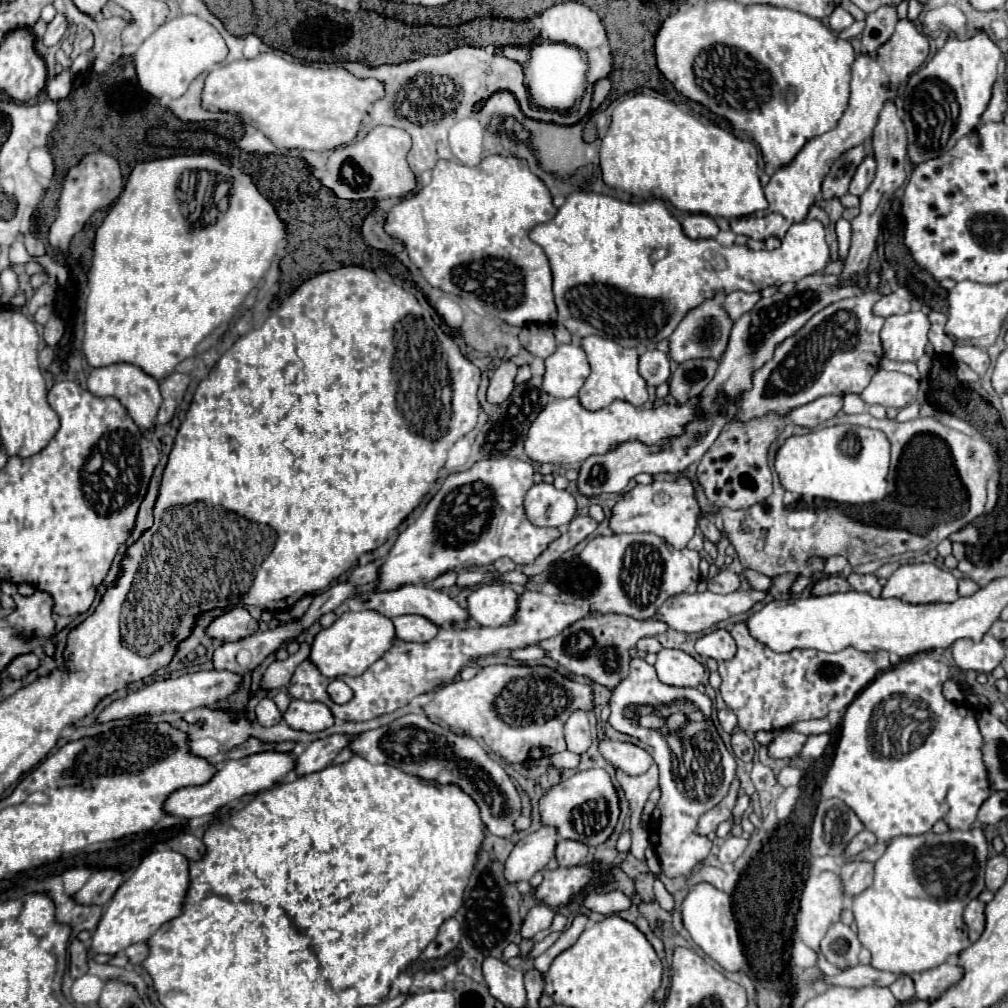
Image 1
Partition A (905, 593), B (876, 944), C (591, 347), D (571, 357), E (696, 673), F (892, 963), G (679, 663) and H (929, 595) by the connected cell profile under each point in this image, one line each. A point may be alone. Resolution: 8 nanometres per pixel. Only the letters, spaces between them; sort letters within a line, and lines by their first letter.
A H
B F
C
D
E G

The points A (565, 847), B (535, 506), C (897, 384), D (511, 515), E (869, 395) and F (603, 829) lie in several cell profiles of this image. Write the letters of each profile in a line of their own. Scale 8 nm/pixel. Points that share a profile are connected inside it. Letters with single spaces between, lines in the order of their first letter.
A
B
C E
D
F

